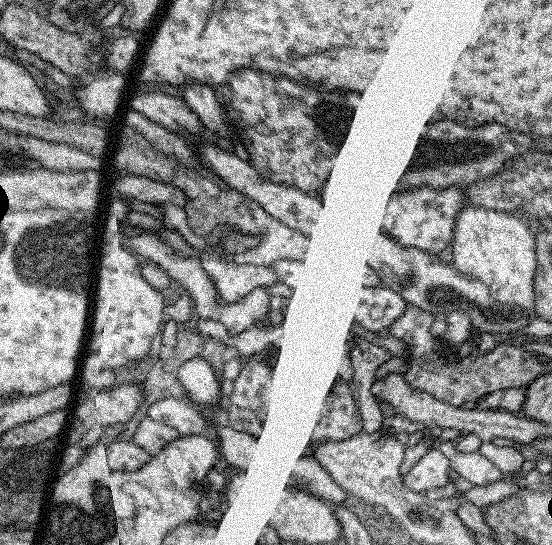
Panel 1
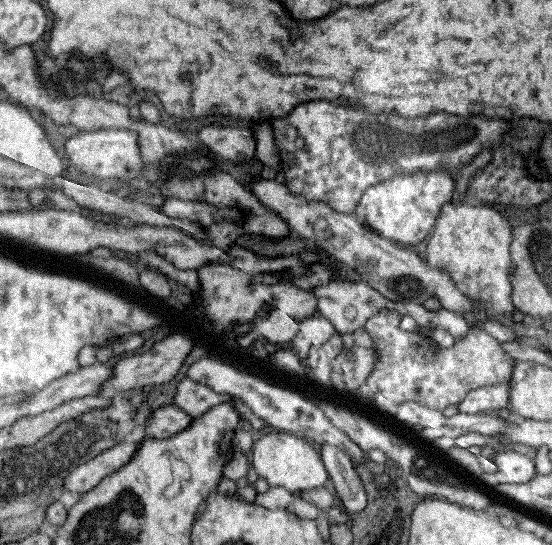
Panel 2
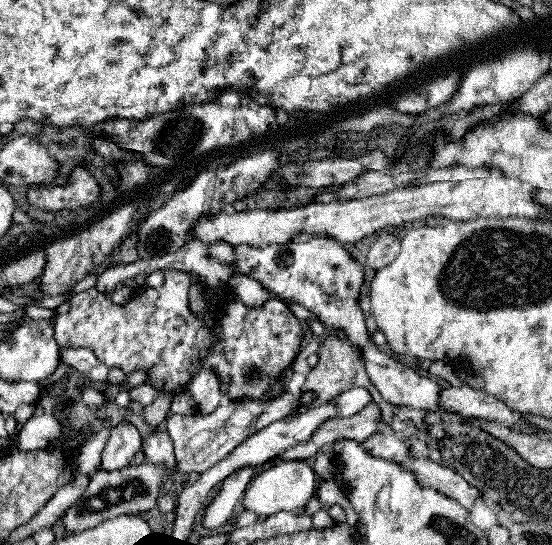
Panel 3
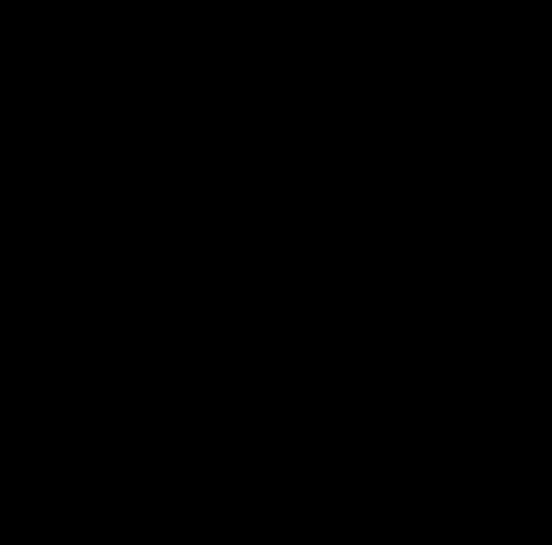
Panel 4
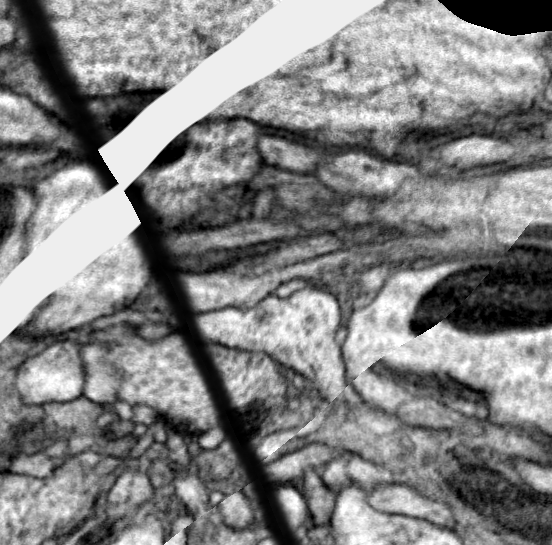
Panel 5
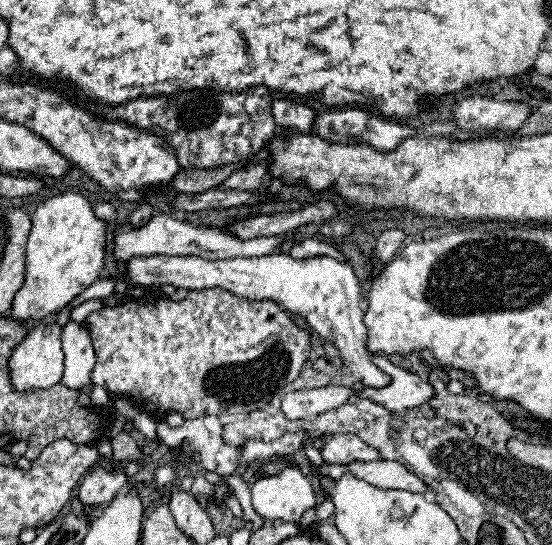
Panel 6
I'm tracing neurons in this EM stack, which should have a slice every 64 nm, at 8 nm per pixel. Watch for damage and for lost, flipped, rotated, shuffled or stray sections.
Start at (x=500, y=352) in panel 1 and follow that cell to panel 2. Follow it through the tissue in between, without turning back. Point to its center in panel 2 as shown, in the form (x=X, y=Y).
(x=406, y=368)

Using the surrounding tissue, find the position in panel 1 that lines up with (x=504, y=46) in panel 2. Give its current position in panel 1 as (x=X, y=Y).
(x=517, y=65)

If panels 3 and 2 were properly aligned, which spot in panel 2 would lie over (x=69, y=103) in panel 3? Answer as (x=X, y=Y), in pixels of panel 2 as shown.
(x=486, y=94)

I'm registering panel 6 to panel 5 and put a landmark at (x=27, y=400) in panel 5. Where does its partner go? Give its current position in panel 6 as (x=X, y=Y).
(x=10, y=388)

